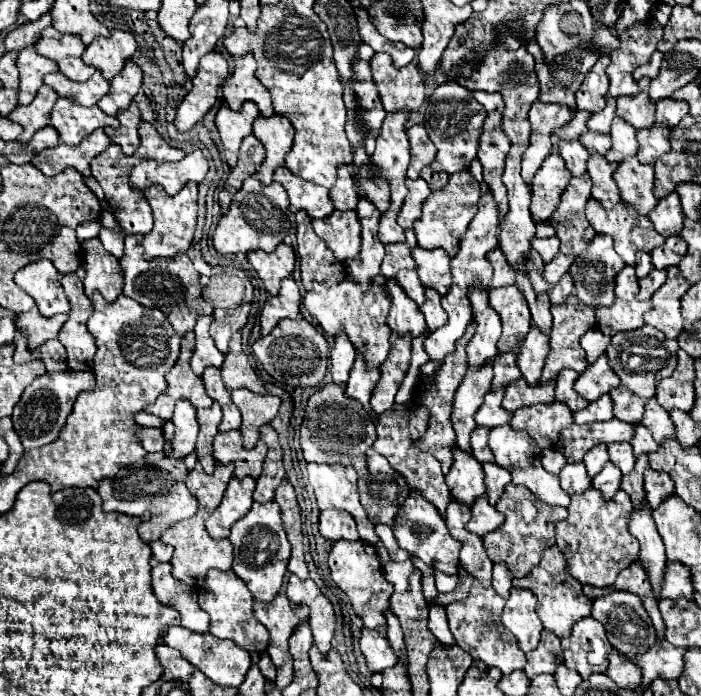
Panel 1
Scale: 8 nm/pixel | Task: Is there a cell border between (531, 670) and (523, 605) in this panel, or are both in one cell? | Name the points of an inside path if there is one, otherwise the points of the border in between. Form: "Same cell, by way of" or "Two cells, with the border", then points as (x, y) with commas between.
Two cells, with the border (526, 653), (529, 653), (531, 652), (531, 650), (537, 648), (537, 646), (539, 645), (540, 633), (544, 629)

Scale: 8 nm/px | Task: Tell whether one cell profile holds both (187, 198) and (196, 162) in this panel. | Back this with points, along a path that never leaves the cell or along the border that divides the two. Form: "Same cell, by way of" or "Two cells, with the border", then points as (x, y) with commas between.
Two cells, with the border (144, 194), (147, 188), (159, 185), (165, 189), (167, 194), (175, 195), (185, 187), (185, 184), (197, 183)

